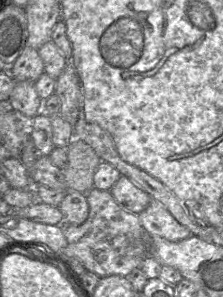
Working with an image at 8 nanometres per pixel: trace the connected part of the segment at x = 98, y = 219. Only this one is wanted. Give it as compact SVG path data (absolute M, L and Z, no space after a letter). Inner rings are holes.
M92 188L86 193L89 206L87 220L81 225L63 223L67 240L64 255L80 260L87 271L100 278L120 275L127 277L150 255L150 236L140 223L138 215L128 212L116 202L110 191Z

